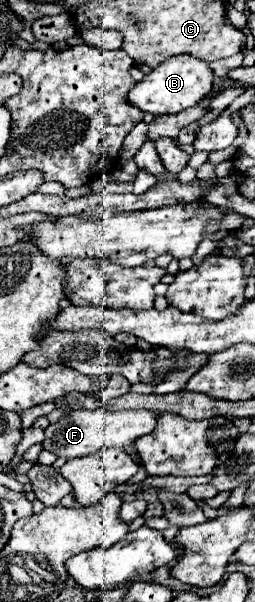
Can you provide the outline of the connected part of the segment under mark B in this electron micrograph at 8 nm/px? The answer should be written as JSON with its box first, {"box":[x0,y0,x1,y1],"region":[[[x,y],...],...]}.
{"box":[128,54,214,116],"region":[[[180,54],[180,56],[172,56],[164,60],[150,74],[146,74],[132,88],[132,92],[128,94],[128,100],[132,100],[132,104],[136,104],[140,110],[152,112],[156,116],[176,114],[196,106],[202,98],[206,98],[212,92],[212,80],[214,80],[214,72],[206,60],[190,56],[190,54]]]}

